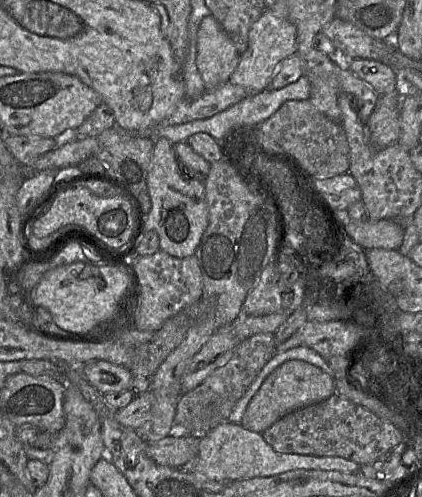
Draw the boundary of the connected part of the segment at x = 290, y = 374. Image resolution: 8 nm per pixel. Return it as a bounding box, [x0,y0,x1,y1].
[240,361,334,435]

